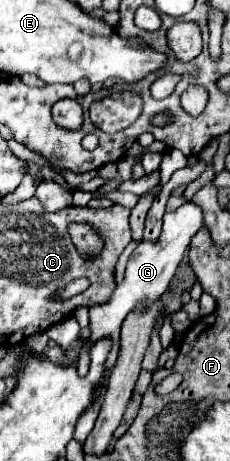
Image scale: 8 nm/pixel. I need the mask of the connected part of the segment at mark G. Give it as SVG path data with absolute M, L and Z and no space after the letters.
M181 205L177 211L173 213L165 213L163 217L163 233L161 237L155 241L155 243L149 243L149 241L141 241L135 251L129 255L129 261L127 261L127 269L125 269L125 277L121 283L115 285L113 293L111 293L111 299L107 303L101 303L101 305L93 305L89 309L89 329L91 329L91 335L87 339L87 345L91 347L91 343L95 341L101 341L101 339L111 339L113 345L111 345L111 351L107 355L107 363L105 363L105 373L103 373L103 381L99 383L99 387L95 387L95 395L93 395L93 401L91 405L81 413L79 421L77 421L77 427L75 427L75 433L73 433L73 439L79 441L81 445L85 443L87 435L91 433L95 421L97 421L97 415L99 415L99 409L101 409L101 391L105 389L107 381L109 381L109 375L111 375L111 369L115 367L117 363L117 357L119 357L119 337L121 337L121 325L125 321L125 317L133 311L137 311L139 307L141 309L147 309L149 305L153 305L157 299L161 299L161 295L167 291L187 247L189 247L189 241L191 237L195 235L197 229L203 227L203 213L197 205Z

